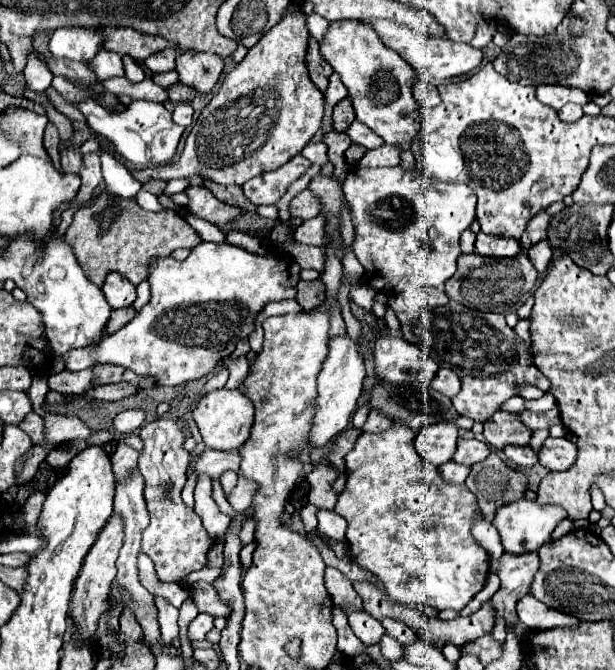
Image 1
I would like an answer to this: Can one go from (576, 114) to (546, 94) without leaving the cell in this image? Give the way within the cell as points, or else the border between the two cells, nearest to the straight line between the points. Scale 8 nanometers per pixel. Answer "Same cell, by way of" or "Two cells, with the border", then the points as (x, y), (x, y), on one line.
Two cells, with the border (558, 111), (560, 111), (566, 104), (569, 103), (579, 104), (583, 107)

